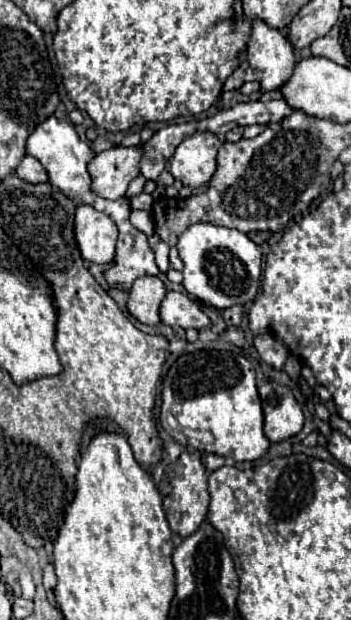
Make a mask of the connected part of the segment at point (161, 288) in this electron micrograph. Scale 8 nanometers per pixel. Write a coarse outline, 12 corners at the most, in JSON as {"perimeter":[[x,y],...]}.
{"perimeter":[[142,276],[128,292],[126,308],[138,322],[160,322],[166,296],[162,278]]}

